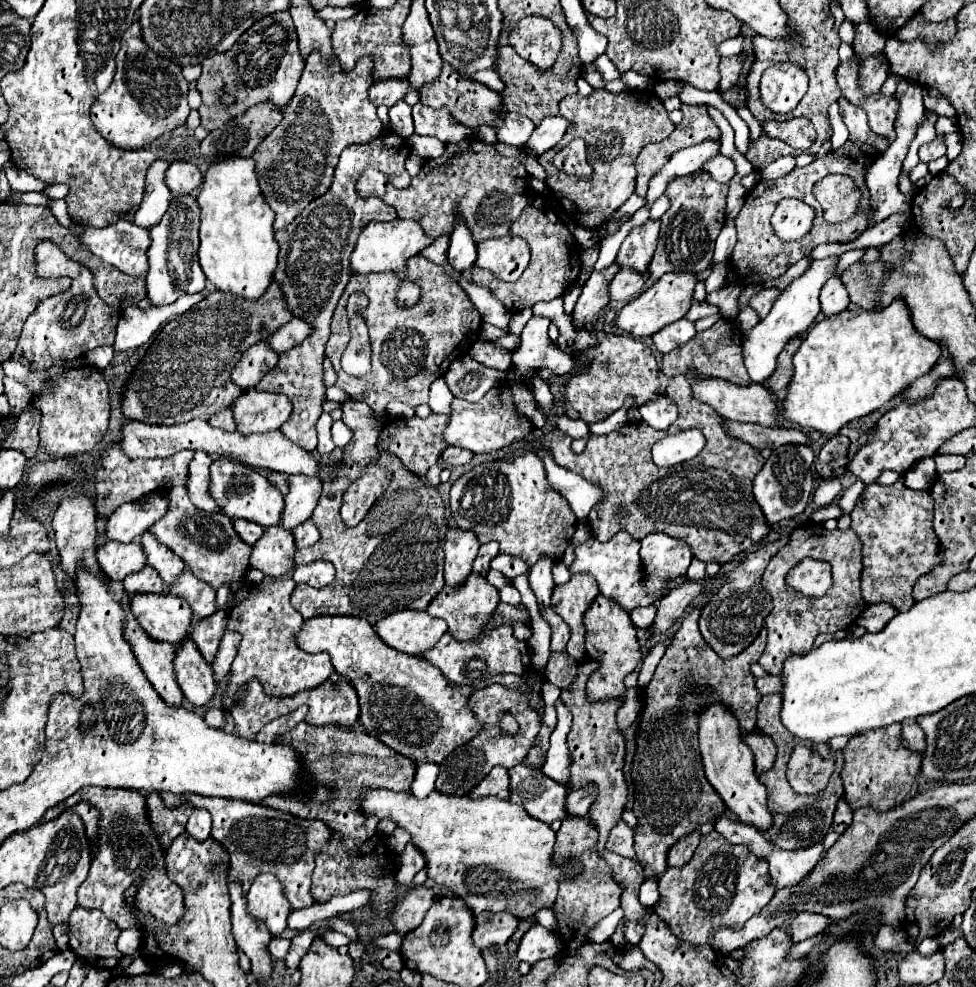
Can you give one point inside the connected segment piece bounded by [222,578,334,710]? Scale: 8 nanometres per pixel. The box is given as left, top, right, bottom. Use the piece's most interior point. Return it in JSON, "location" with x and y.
{"location":[268,625]}

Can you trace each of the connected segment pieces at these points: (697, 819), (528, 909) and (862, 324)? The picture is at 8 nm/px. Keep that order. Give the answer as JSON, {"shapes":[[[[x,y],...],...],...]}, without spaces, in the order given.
{"shapes":[[[[692,612],[684,618],[674,640],[666,648],[666,656],[656,666],[654,678],[642,690],[642,720],[638,732],[638,746],[632,764],[634,778],[634,814],[638,824],[634,828],[634,850],[636,858],[648,866],[652,878],[660,878],[668,868],[670,848],[686,834],[698,830],[706,822],[716,822],[726,812],[726,806],[718,792],[710,786],[704,776],[698,752],[698,712],[706,702],[696,700],[694,694],[686,692],[686,684],[694,678],[694,684],[710,686],[718,694],[718,702],[726,704],[740,722],[742,732],[750,732],[756,724],[756,708],[760,694],[754,686],[750,664],[758,662],[766,646],[766,628],[760,630],[756,640],[740,654],[722,660],[704,640],[698,630],[700,612]]],[[[388,788],[364,792],[362,804],[364,816],[376,816],[378,820],[392,818],[398,828],[404,828],[412,836],[410,842],[416,844],[426,860],[428,878],[458,894],[474,914],[486,910],[512,912],[516,918],[528,918],[540,908],[552,908],[558,892],[558,876],[562,876],[562,868],[552,868],[548,864],[556,834],[548,824],[528,816],[524,808],[494,796],[472,800],[468,796],[448,796],[434,790],[420,800],[412,792],[392,792]]],[[[898,298],[888,308],[878,312],[848,308],[836,316],[818,320],[802,338],[798,352],[792,358],[794,376],[788,384],[786,398],[782,400],[782,416],[802,428],[812,428],[826,434],[836,434],[848,422],[862,418],[892,398],[900,396],[906,386],[924,376],[940,358],[940,344],[916,332],[906,304]]]]}

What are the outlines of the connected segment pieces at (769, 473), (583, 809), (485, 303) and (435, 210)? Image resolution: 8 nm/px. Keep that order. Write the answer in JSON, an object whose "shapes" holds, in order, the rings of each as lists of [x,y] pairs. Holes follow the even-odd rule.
{"shapes":[[[[788,444],[772,450],[772,456],[766,460],[764,468],[756,474],[752,482],[754,500],[760,504],[768,524],[776,524],[784,518],[794,518],[804,512],[812,494],[812,462],[814,454],[808,446]]],[[[588,786],[584,790],[574,790],[568,794],[566,798],[566,808],[568,808],[568,814],[570,816],[586,816],[588,814],[588,808],[592,804],[596,796],[596,788],[594,786]]],[[[466,278],[460,280],[460,286],[468,292],[470,300],[476,304],[478,312],[482,314],[482,320],[484,322],[490,322],[502,330],[506,330],[510,334],[510,312],[488,292],[488,288],[482,288],[482,286],[476,286],[472,282],[468,282]]],[[[464,138],[458,144],[448,144],[440,158],[426,160],[420,174],[412,178],[412,184],[406,190],[390,186],[384,174],[374,168],[362,172],[356,188],[360,196],[380,196],[398,212],[398,218],[416,220],[422,224],[424,232],[434,238],[452,233],[454,214],[462,214],[478,244],[480,240],[502,238],[510,232],[510,226],[528,204],[526,176],[528,172],[518,158],[504,158],[494,146],[476,138]],[[444,168],[450,168],[450,176],[444,176]]]]}

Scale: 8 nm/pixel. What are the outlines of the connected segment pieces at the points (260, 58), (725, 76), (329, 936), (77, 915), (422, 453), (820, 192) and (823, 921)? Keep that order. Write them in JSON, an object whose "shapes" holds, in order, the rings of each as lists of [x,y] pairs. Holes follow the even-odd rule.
{"shapes":[[[[276,12],[274,16],[258,20],[226,54],[216,54],[202,62],[202,76],[196,84],[196,90],[202,94],[202,106],[198,108],[202,126],[206,130],[216,130],[220,124],[224,126],[224,120],[240,116],[246,112],[246,108],[264,102],[284,108],[294,96],[302,70],[304,60],[298,52],[298,40],[290,12]],[[220,90],[234,94],[238,102],[234,106],[222,106],[218,102]]],[[[732,56],[732,58],[722,58],[720,60],[720,84],[718,84],[718,92],[726,92],[734,86],[736,78],[740,74],[740,56]]],[[[324,932],[322,936],[320,936],[326,944],[330,944],[330,946],[334,946],[334,948],[338,948],[338,946],[342,946],[342,944],[348,944],[350,940],[344,936],[344,934],[340,934],[340,932]]],[[[74,908],[68,920],[70,950],[92,968],[116,968],[122,954],[116,948],[120,928],[102,912]]],[[[430,414],[424,420],[422,418],[410,418],[410,420],[400,418],[394,422],[386,422],[386,426],[380,434],[378,446],[382,450],[396,454],[412,474],[424,476],[428,472],[428,468],[438,462],[438,456],[446,448],[446,442],[442,440],[442,432],[444,432],[446,424],[448,424],[448,416],[442,416],[442,414]]],[[[828,174],[824,180],[814,184],[814,196],[824,210],[824,220],[828,224],[842,224],[858,214],[862,192],[850,176]]],[[[800,912],[792,922],[790,922],[790,936],[794,942],[812,938],[820,934],[832,920],[822,916],[822,914],[810,914],[810,912]]]]}

